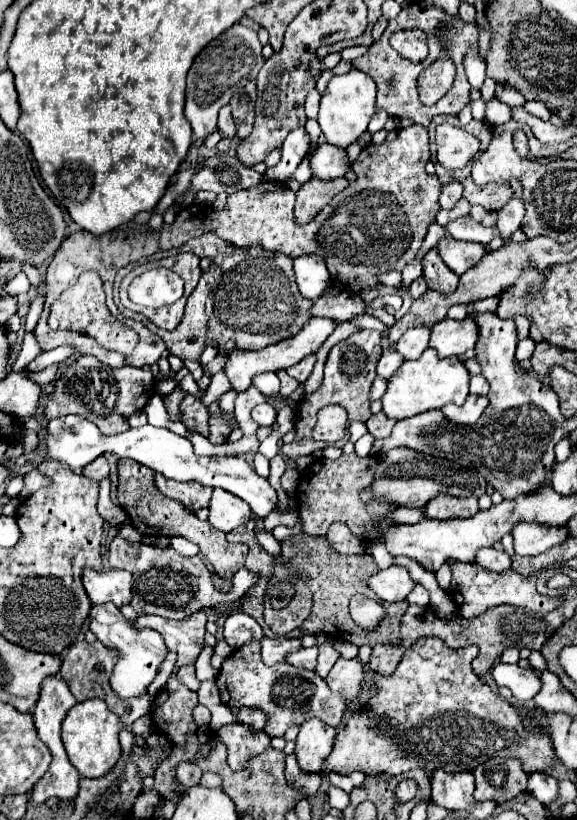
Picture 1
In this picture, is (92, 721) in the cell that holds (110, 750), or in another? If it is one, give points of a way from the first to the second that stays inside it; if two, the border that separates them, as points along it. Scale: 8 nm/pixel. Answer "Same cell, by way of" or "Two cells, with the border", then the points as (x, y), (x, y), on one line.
Same cell, by way of (97, 736)

